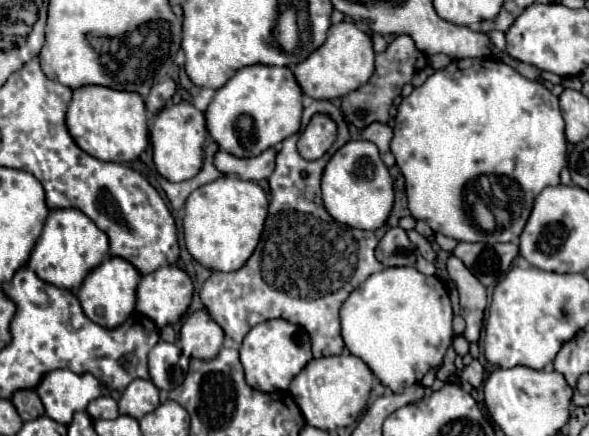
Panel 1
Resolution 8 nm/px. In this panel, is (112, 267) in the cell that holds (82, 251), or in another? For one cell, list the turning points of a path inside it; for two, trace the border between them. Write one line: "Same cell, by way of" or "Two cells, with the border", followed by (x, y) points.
Two cells, with the border (75, 292), (76, 289), (81, 287), (89, 272), (100, 266), (101, 262), (104, 262), (106, 257), (108, 257)

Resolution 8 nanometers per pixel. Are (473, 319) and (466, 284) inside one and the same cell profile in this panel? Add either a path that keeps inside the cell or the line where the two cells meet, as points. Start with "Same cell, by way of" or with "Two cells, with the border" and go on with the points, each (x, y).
Same cell, by way of (472, 302)

